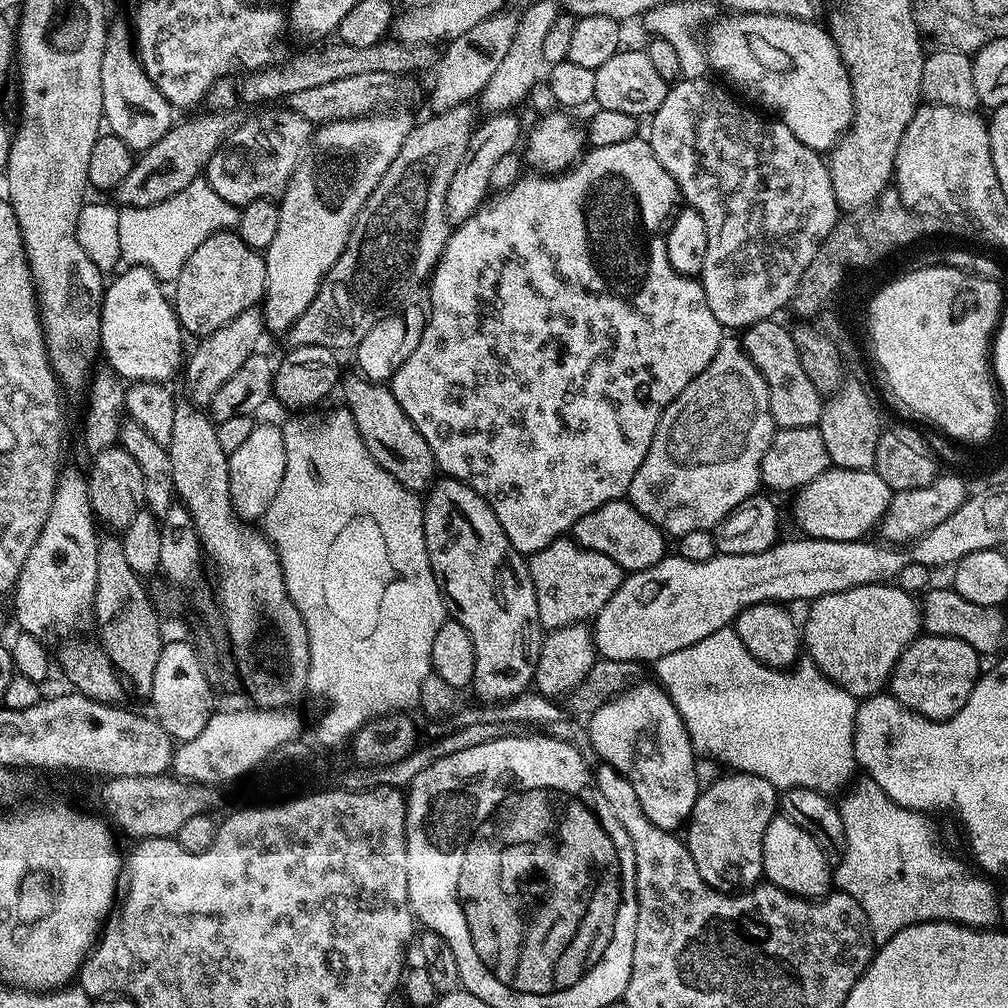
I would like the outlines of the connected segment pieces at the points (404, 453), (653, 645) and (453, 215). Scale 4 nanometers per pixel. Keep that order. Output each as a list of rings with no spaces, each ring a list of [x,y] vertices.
[[[355,378],[344,384],[343,407],[354,418],[362,438],[366,442],[366,450],[395,480],[402,482],[410,491],[423,493],[433,483],[437,475],[436,459],[432,456],[430,446],[422,434],[406,418],[406,410],[398,406],[398,398],[394,398],[391,387],[387,383]]]
[[[781,539],[770,550],[762,554],[717,554],[706,562],[690,562],[679,554],[665,555],[663,560],[646,570],[638,570],[625,575],[624,581],[614,590],[610,602],[594,617],[592,638],[596,641],[596,651],[605,660],[635,660],[655,662],[674,650],[694,646],[710,634],[729,627],[742,610],[755,604],[804,600],[811,602],[826,594],[850,590],[877,582],[888,582],[900,573],[906,562],[905,549],[891,543],[871,544],[871,539],[863,540],[802,540]]]
[[[511,111],[498,112],[495,114],[485,115],[484,121],[477,123],[472,130],[472,137],[470,142],[466,146],[463,158],[458,162],[458,166],[454,170],[454,176],[450,178],[450,186],[446,190],[446,202],[444,203],[444,209],[448,215],[449,221],[453,225],[459,226],[464,221],[469,220],[470,217],[480,208],[480,205],[484,203],[486,197],[489,195],[490,187],[488,185],[490,178],[490,170],[492,170],[498,158],[505,157],[506,154],[517,151],[518,145],[522,140],[522,132],[520,136],[520,120]]]

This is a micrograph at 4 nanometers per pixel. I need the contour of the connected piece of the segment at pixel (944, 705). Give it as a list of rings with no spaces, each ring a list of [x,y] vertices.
[[[921,634],[900,655],[892,671],[890,694],[902,706],[931,720],[948,720],[970,698],[977,680],[982,675],[981,653],[958,638]]]

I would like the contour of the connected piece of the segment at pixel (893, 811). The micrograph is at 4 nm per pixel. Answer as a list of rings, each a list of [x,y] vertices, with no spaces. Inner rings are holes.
[[[867,778],[860,779],[855,781],[855,784],[857,783],[856,789],[854,789],[854,784],[854,787],[851,790],[845,791],[843,795],[839,797],[841,800],[838,800],[838,807],[842,814],[842,826],[844,827],[844,846],[838,856],[838,859],[840,859],[840,865],[835,865],[834,868],[834,884],[839,891],[850,894],[850,898],[854,898],[854,902],[858,902],[858,906],[862,906],[862,910],[866,914],[868,925],[870,926],[873,945],[879,946],[884,944],[890,938],[894,938],[894,934],[906,930],[912,924],[925,924],[926,922],[934,922],[935,920],[948,920],[951,924],[965,924],[968,928],[993,927],[993,925],[995,925],[1000,919],[1000,896],[998,895],[998,891],[996,892],[997,885],[993,883],[991,879],[977,874],[971,867],[968,869],[958,857],[951,856],[951,854],[944,849],[944,844],[940,841],[939,834],[936,833],[935,828],[932,826],[931,822],[928,821],[931,819],[929,819],[925,813],[914,812],[906,806],[898,806],[898,802],[894,802],[894,798],[887,796],[878,786],[878,782],[874,782]]]

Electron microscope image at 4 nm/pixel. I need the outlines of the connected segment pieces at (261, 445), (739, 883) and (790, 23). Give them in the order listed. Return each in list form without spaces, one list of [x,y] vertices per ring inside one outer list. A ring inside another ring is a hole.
[[[257,423],[254,430],[242,446],[230,453],[228,458],[228,481],[230,482],[230,498],[232,511],[241,520],[249,522],[263,517],[264,511],[274,502],[274,494],[278,494],[278,486],[285,473],[286,452],[284,450],[284,433],[281,425]]]
[[[738,771],[721,774],[712,786],[701,791],[694,810],[686,821],[686,843],[698,866],[698,874],[702,874],[707,884],[721,890],[747,890],[761,883],[764,875],[762,838],[766,838],[766,826],[770,826],[770,822],[777,814],[778,789],[770,782],[766,782],[766,778]]]
[[[769,12],[724,15],[728,16],[721,15],[712,20],[706,32],[706,51],[711,71],[721,72],[733,89],[741,88],[749,96],[749,101],[757,100],[752,102],[765,104],[769,108],[767,111],[775,114],[791,130],[794,138],[798,138],[798,142],[821,154],[835,148],[852,126],[852,83],[848,77],[848,67],[842,62],[838,46],[832,41],[832,33],[827,27],[820,25],[819,28],[819,23],[811,20]]]

